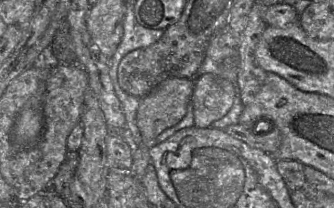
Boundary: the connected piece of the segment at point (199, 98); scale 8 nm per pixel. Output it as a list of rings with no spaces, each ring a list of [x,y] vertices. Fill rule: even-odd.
[[[210,73],[196,76],[191,97],[194,127],[211,127],[229,112],[235,97],[236,88],[230,80]]]

